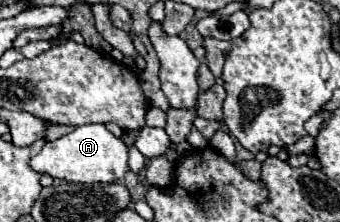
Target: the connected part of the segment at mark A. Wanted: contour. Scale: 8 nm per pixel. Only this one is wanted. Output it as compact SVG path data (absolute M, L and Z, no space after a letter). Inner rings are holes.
M103 124L77 126L71 134L65 134L53 142L45 142L41 152L31 158L29 166L35 172L81 184L95 184L95 182L109 184L121 180L129 172L127 146L123 144L121 138L115 138Z

